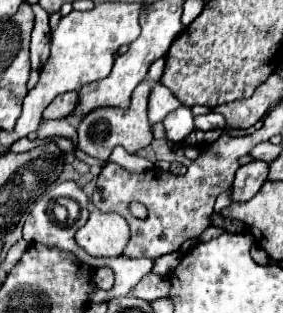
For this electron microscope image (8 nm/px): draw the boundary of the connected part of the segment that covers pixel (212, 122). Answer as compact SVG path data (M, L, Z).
M209 112L209 114L197 116L195 124L201 130L231 130L231 126L227 124L227 120L223 120L223 116L217 114L217 112Z

